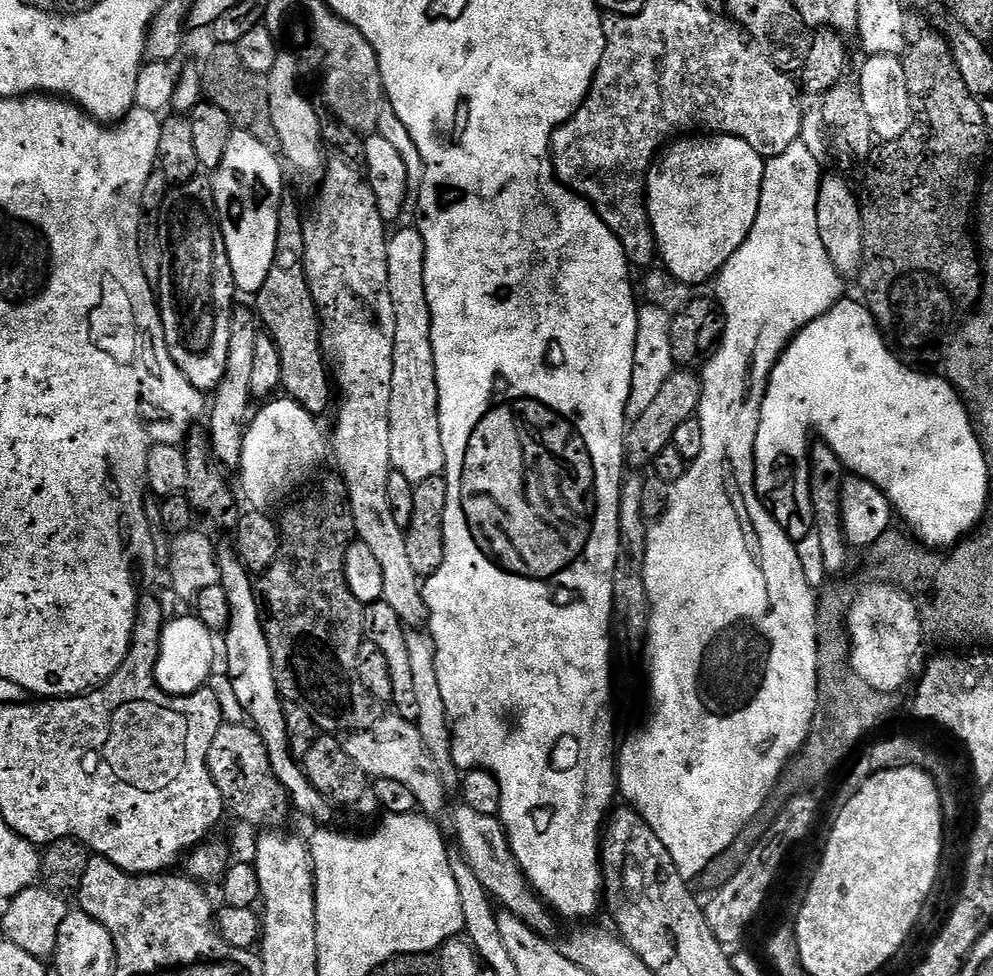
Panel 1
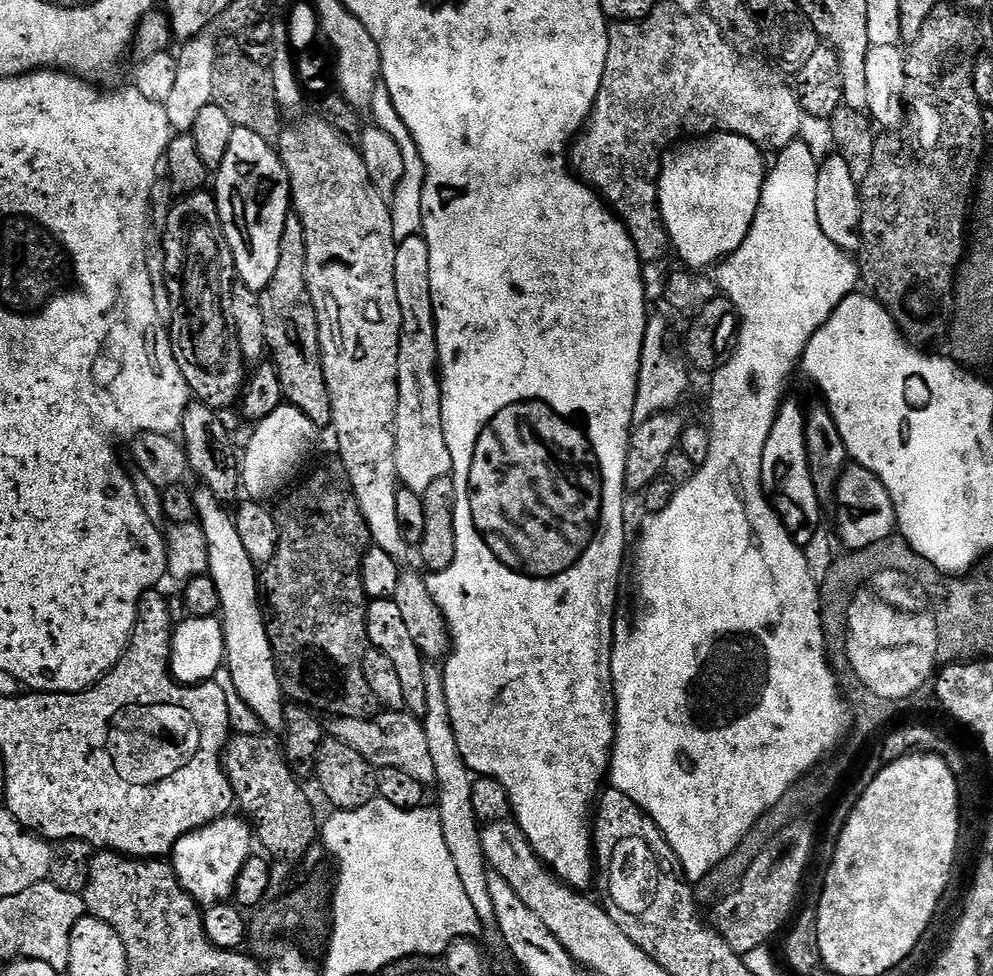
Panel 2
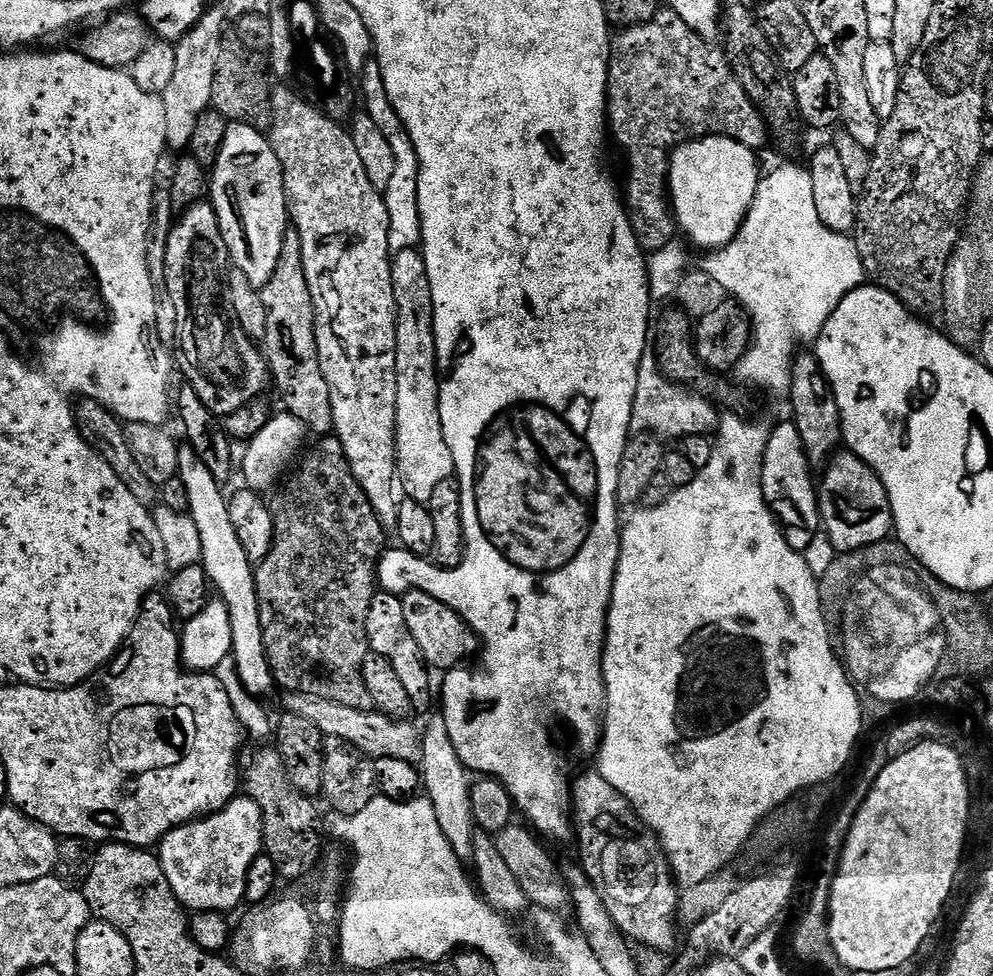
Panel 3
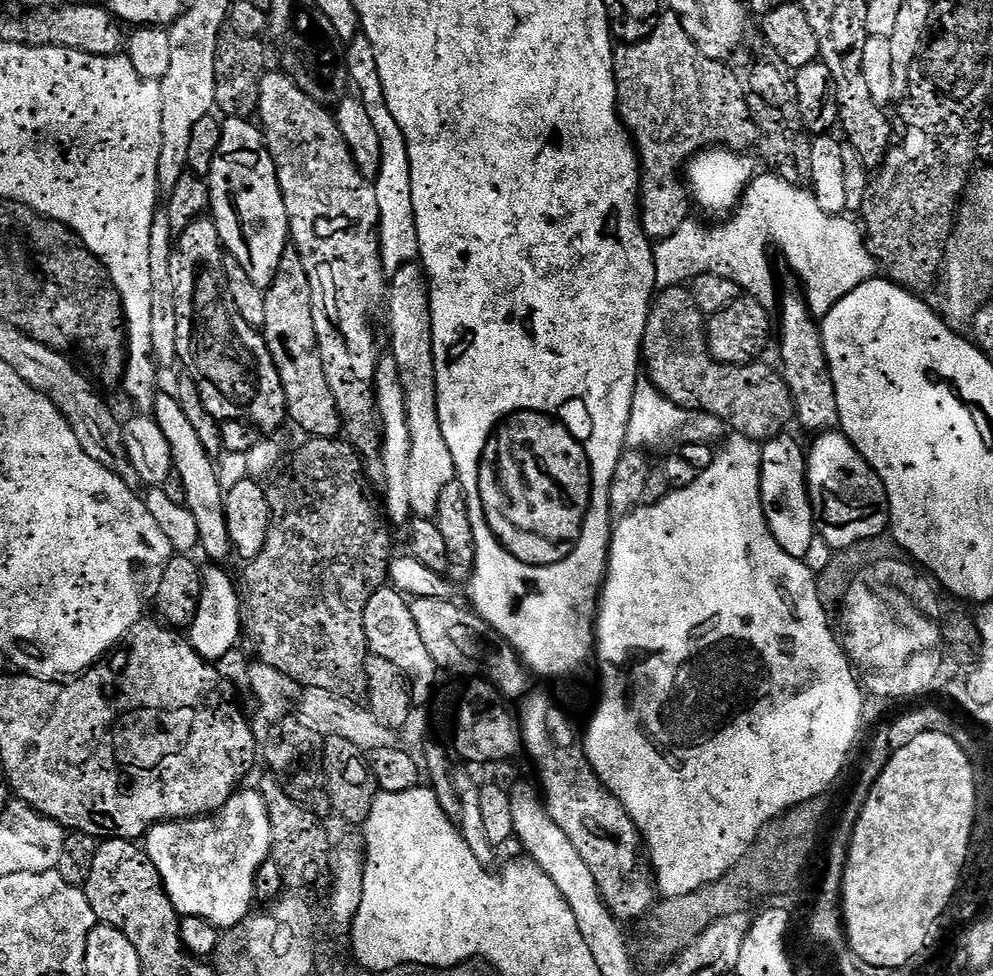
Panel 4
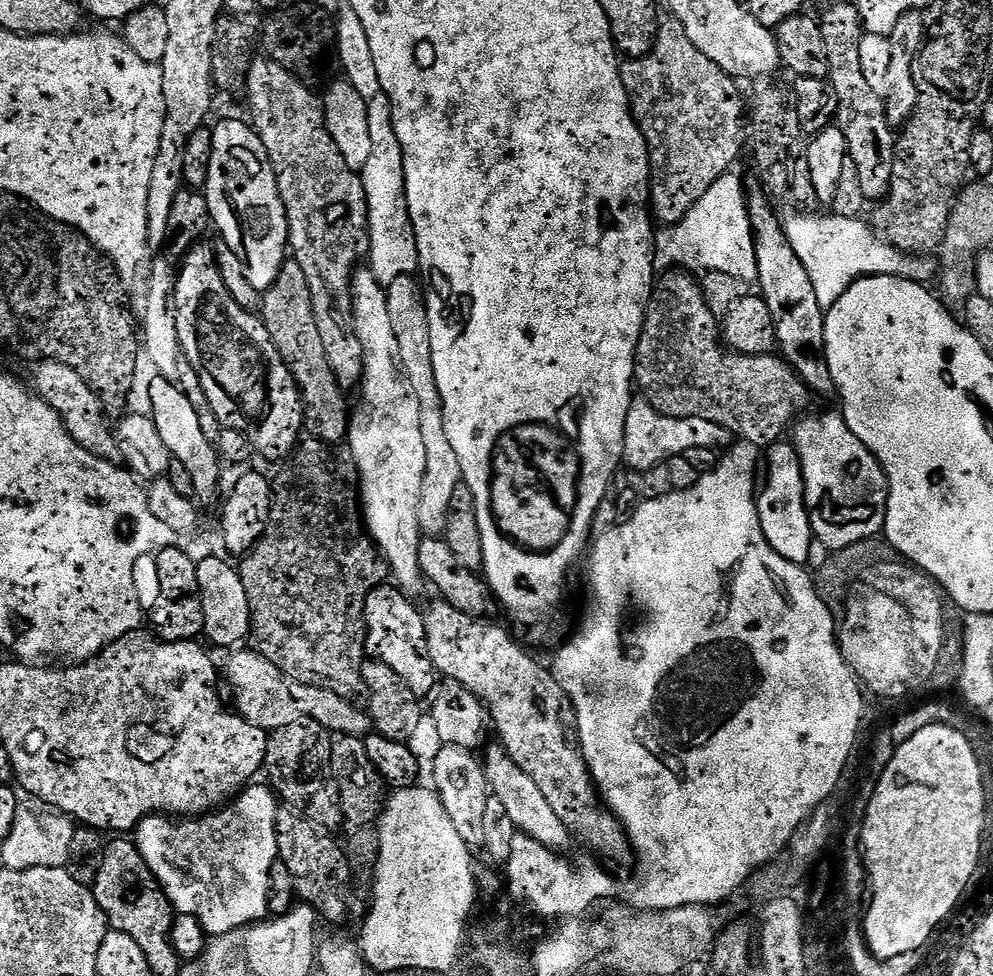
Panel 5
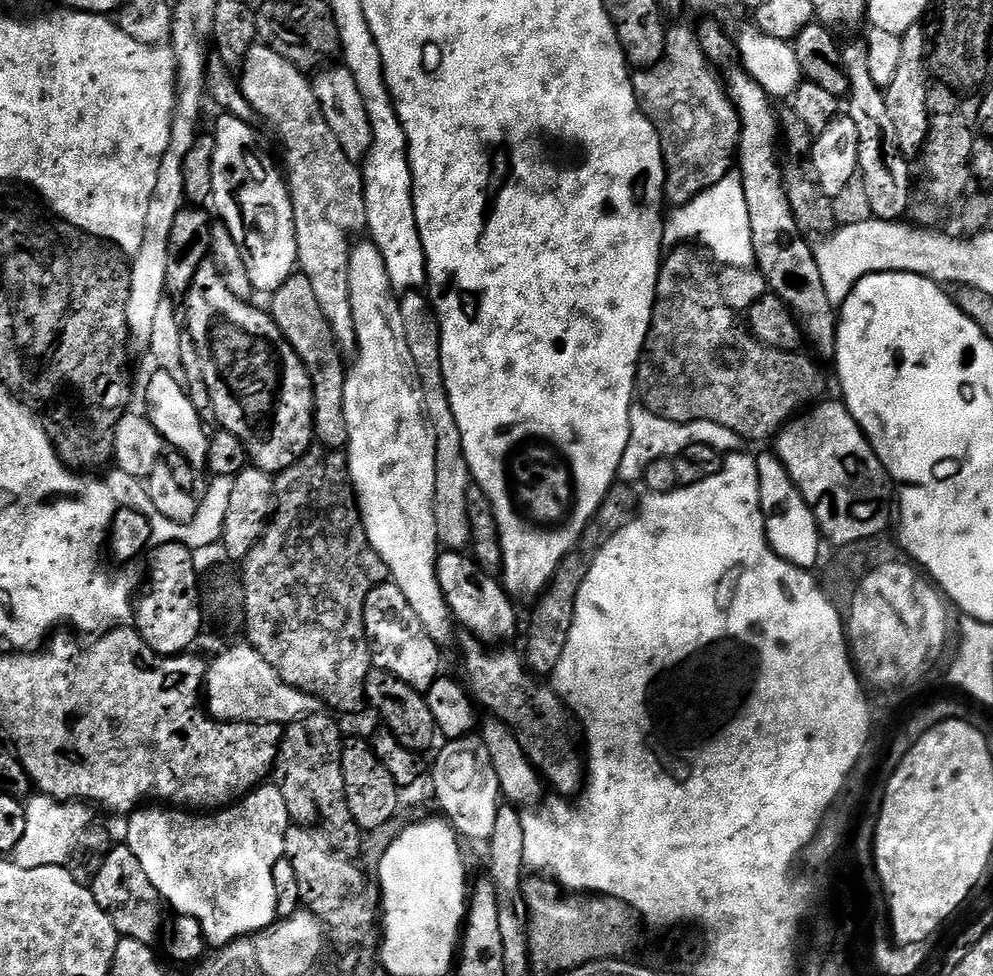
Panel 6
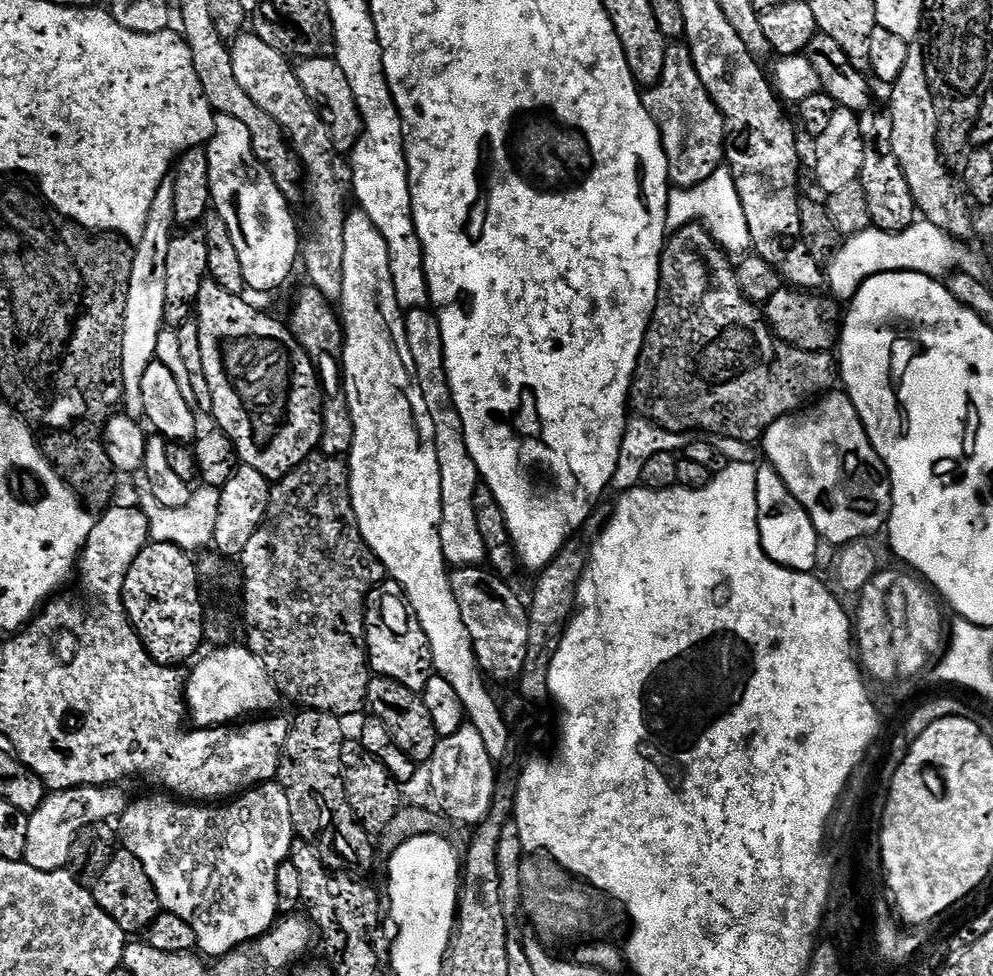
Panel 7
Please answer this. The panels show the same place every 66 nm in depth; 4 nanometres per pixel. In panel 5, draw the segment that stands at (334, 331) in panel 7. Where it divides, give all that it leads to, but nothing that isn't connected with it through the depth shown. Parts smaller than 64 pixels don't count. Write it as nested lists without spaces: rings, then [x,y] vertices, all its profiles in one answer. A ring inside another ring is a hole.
[[[294,258],[285,259],[284,265],[280,267],[278,278],[263,293],[264,306],[262,319],[264,325],[270,330],[272,341],[276,348],[288,363],[288,369],[294,374],[296,385],[300,387],[300,394],[304,398],[304,426],[315,439],[323,444],[339,444],[347,441],[348,425],[350,423],[350,407],[345,389],[340,386],[340,379],[334,374],[330,366],[330,358],[326,346],[322,342],[322,334],[318,328],[312,295],[310,294],[310,282],[306,282],[306,273],[302,266]]]

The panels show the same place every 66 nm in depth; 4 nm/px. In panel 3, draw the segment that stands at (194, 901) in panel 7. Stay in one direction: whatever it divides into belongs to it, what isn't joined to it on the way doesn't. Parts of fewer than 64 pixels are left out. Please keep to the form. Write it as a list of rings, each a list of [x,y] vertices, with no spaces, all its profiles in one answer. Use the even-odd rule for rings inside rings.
[[[234,798],[220,812],[170,829],[158,845],[158,855],[166,878],[185,909],[228,914],[231,908],[245,903],[246,874],[254,858],[262,855],[263,847],[264,823],[259,806],[247,798]]]

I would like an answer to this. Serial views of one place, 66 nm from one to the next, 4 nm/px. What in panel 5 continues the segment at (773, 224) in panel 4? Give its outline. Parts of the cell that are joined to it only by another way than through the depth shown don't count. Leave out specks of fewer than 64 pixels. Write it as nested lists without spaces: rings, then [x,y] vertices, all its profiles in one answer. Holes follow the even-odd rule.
[[[727,175],[719,176],[682,222],[665,227],[664,233],[655,237],[654,248],[657,253],[676,252],[685,269],[734,274],[734,278],[752,282],[757,279],[752,217],[746,200],[744,204],[743,190],[728,179]],[[796,214],[790,235],[796,253],[814,282],[821,304],[836,304],[855,280],[863,280],[866,276],[903,276],[917,282],[928,282],[931,278],[932,264],[928,261],[931,259],[898,251],[877,235],[871,223],[850,216],[820,215]]]

